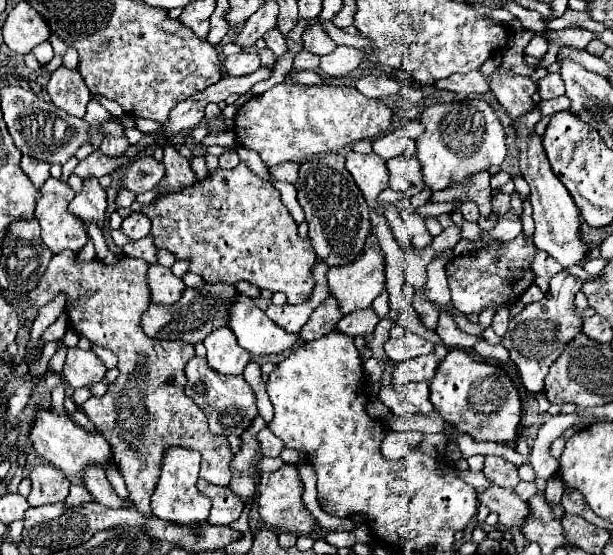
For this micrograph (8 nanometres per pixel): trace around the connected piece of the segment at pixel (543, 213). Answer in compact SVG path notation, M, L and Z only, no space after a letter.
M533 109L531 113L523 115L517 123L517 147L519 147L519 169L523 173L523 179L531 187L531 205L533 205L533 221L535 221L535 235L533 243L537 249L547 251L553 259L557 259L563 267L579 265L585 257L585 245L579 239L579 215L577 207L565 189L565 185L557 179L553 173L549 159L545 155L545 149L541 145L541 137L535 135L535 125L541 119L539 109Z

